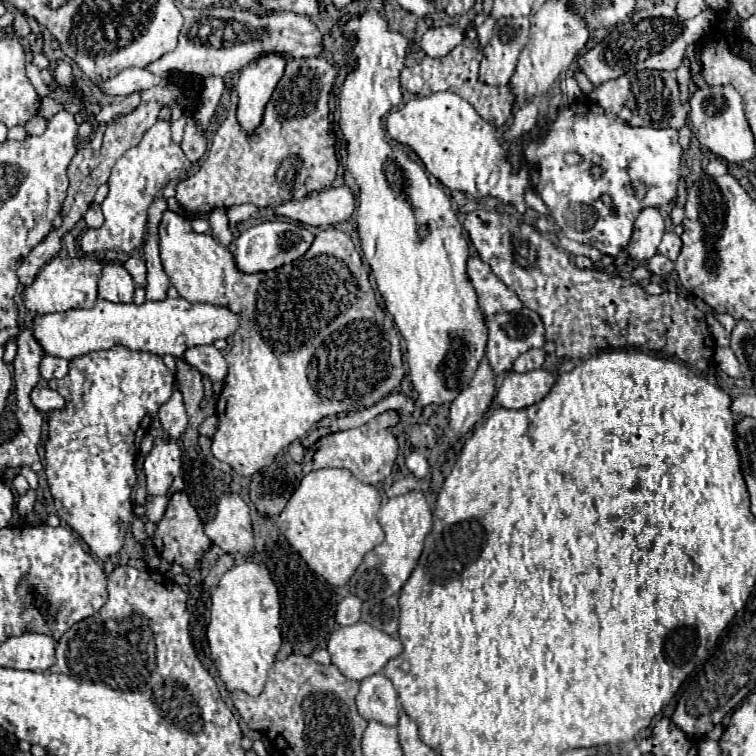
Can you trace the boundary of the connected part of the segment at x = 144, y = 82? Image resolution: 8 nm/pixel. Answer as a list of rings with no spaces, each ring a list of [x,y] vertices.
[[[127,69],[121,75],[117,75],[115,79],[101,83],[99,89],[105,95],[117,95],[117,91],[119,91],[119,97],[127,97],[133,91],[145,91],[145,89],[155,87],[159,83],[161,83],[161,77],[153,75],[147,69]]]

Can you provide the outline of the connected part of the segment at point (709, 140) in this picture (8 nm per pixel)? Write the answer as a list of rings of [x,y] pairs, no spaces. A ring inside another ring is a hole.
[[[705,85],[703,89],[695,89],[689,99],[689,105],[693,133],[703,147],[707,147],[715,155],[725,157],[729,163],[743,163],[755,157],[755,139],[743,111],[743,99],[733,85]]]

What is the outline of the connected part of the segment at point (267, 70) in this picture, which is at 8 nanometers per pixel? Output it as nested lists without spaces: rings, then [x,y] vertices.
[[[267,55],[247,65],[237,81],[237,121],[247,135],[255,135],[255,129],[263,121],[263,111],[277,81],[283,77],[285,59],[281,55]]]

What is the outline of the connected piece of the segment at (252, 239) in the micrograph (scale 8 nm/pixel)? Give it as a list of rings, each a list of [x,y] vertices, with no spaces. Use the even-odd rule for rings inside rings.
[[[265,221],[255,227],[249,227],[243,231],[235,241],[235,265],[241,273],[261,273],[261,271],[273,271],[281,265],[287,265],[295,259],[299,259],[313,243],[313,233],[305,229],[299,223],[287,223],[287,221]]]

